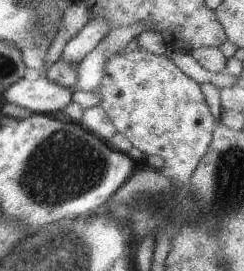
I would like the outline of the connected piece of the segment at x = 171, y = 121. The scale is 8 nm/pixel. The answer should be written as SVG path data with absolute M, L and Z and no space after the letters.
M140 47L129 53L112 53L104 65L104 75L99 78L98 91L102 95L99 106L110 117L116 131L122 133L145 156L162 157L164 167L160 171L174 183L174 187L188 184L196 166L210 147L214 128L218 123L204 99L201 85L178 69L165 53L153 55Z

